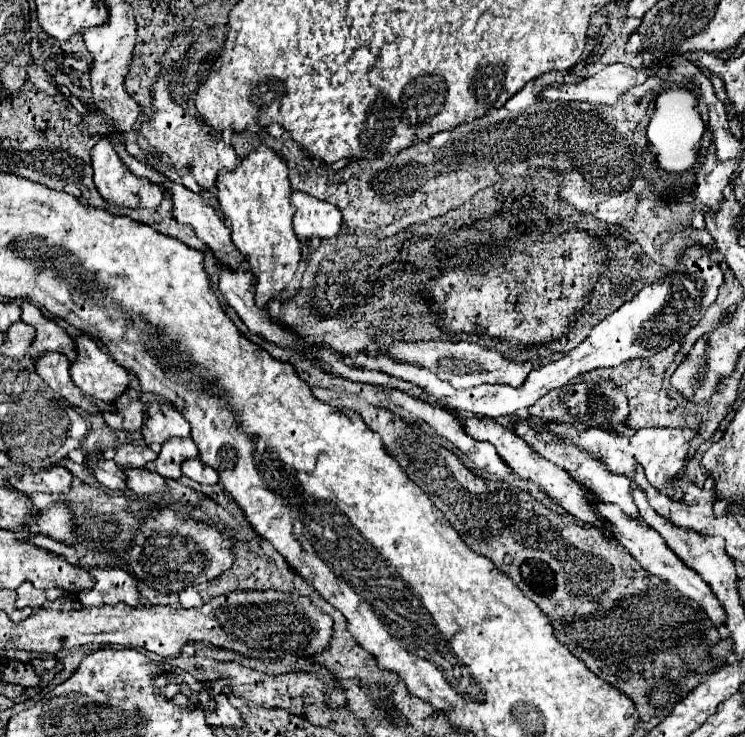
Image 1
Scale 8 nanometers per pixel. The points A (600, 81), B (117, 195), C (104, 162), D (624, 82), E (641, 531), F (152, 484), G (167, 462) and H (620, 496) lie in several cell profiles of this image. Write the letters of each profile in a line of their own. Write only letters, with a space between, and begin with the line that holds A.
A D
B C
E
F
G
H

